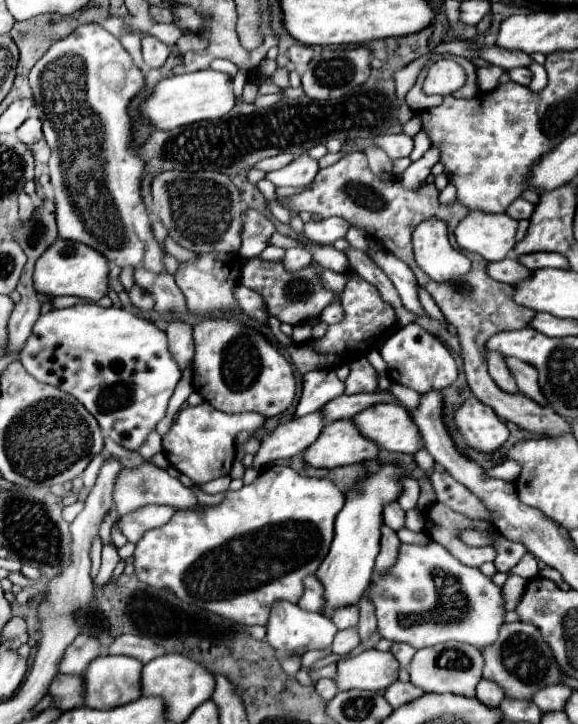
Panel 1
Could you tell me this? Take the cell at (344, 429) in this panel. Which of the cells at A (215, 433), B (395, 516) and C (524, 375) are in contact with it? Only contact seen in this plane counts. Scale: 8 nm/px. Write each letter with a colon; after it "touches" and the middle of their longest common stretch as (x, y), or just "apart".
A: apart
B: apart
C: apart

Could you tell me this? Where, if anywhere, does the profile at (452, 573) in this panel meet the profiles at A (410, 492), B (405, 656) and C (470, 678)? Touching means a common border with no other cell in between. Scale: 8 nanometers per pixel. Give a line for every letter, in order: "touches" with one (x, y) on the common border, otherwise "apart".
A: apart
B: touches (406, 643)
C: touches (452, 640)

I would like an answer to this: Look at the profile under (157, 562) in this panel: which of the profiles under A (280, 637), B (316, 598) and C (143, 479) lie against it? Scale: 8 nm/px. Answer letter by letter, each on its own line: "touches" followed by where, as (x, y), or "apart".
A: touches (274, 603)
B: touches (303, 585)
C: touches (187, 509)

